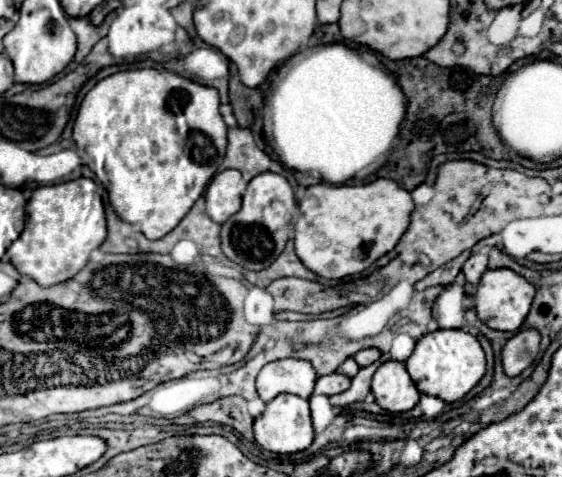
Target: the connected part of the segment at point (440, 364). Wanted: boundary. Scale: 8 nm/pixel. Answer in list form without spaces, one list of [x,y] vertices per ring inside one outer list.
[[[436,330],[424,334],[412,356],[406,360],[406,370],[422,394],[442,398],[444,402],[460,402],[486,374],[486,356],[480,342],[464,330]]]

